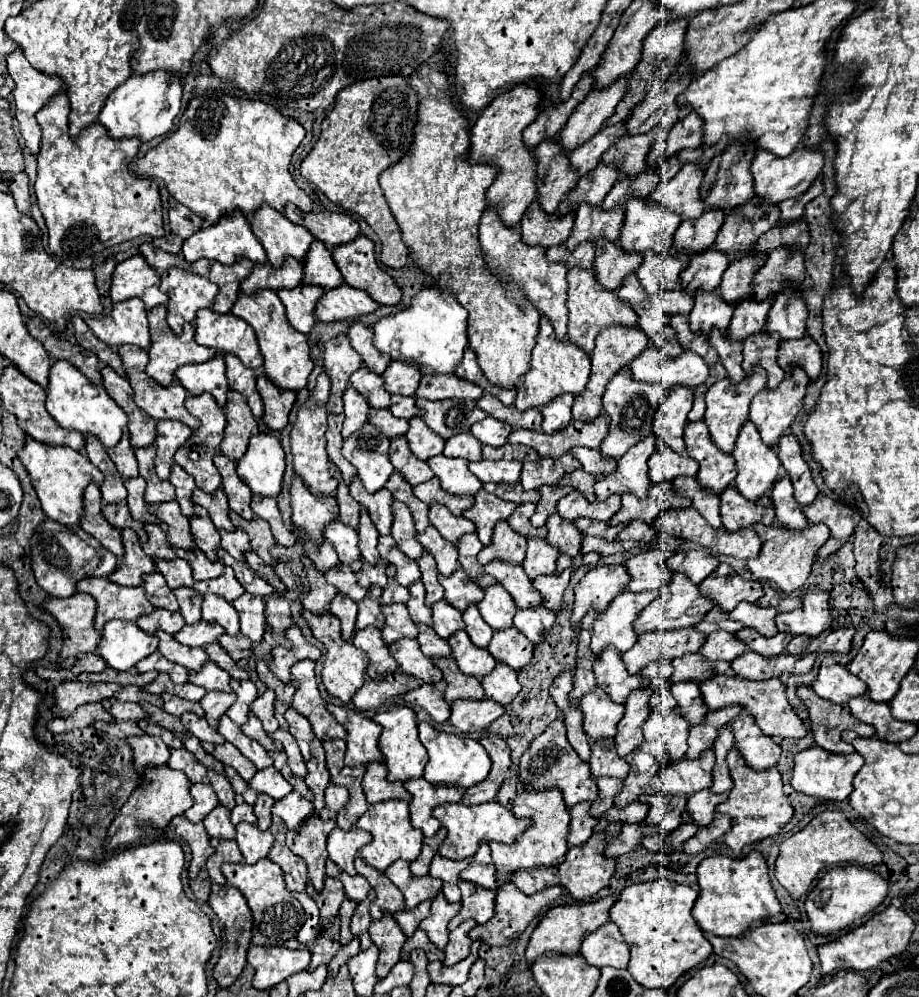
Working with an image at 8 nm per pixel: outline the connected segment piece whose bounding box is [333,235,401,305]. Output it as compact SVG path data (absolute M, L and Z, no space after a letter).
M365 235L335 247L333 259L345 283L367 291L379 305L397 305L401 301L401 289L395 279L377 265L373 241Z

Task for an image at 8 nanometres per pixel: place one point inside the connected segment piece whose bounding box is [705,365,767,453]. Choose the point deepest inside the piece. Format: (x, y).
(728, 403)

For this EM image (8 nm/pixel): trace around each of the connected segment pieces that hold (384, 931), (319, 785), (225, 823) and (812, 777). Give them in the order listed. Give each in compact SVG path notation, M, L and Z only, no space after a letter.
M383 913L379 921L373 921L369 927L373 943L379 947L377 959L377 977L385 977L391 967L401 959L401 947L405 943L405 933L399 929L391 913Z
M313 739L311 741L311 759L307 761L307 775L305 775L305 783L307 787L313 791L313 805L315 805L315 811L323 809L325 805L325 787L329 785L329 771L325 767L325 753L323 753L323 745L321 745L321 739Z
M217 805L217 809L207 815L203 825L205 825L205 831L209 837L235 839L235 827L229 821L229 809L223 805Z
M813 745L813 747L797 753L793 763L795 763L795 767L793 767L791 785L795 791L801 791L805 795L817 795L817 797L831 799L831 801L845 801L849 797L849 793L853 791L851 781L853 781L855 773L863 767L863 757L859 753L837 755L837 753L821 749L819 745Z

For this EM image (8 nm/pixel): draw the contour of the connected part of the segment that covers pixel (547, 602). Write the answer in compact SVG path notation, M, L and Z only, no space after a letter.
M565 569L561 575L553 573L553 575L539 575L533 579L533 587L543 597L543 605L553 613L559 613L561 609L563 591L569 585L569 575L571 575L571 569Z

